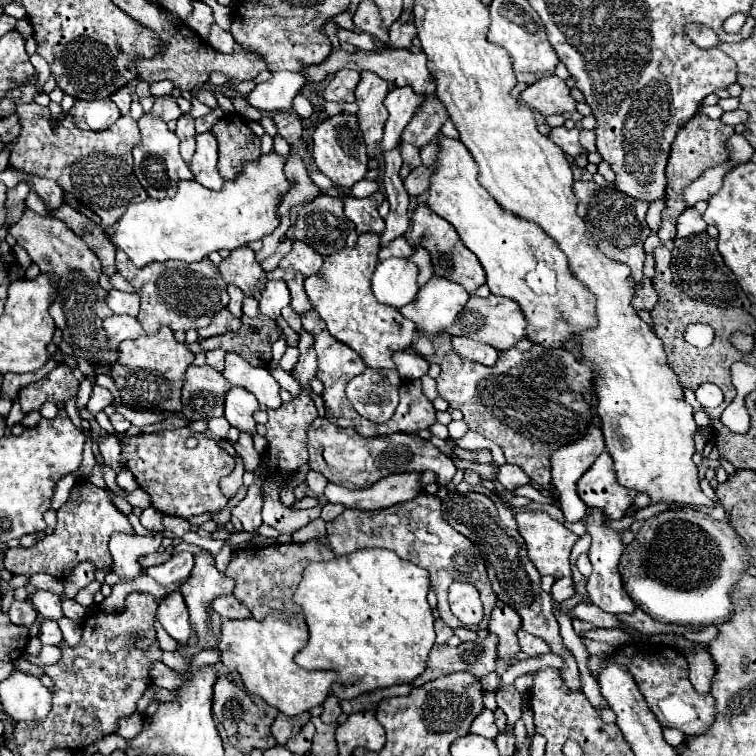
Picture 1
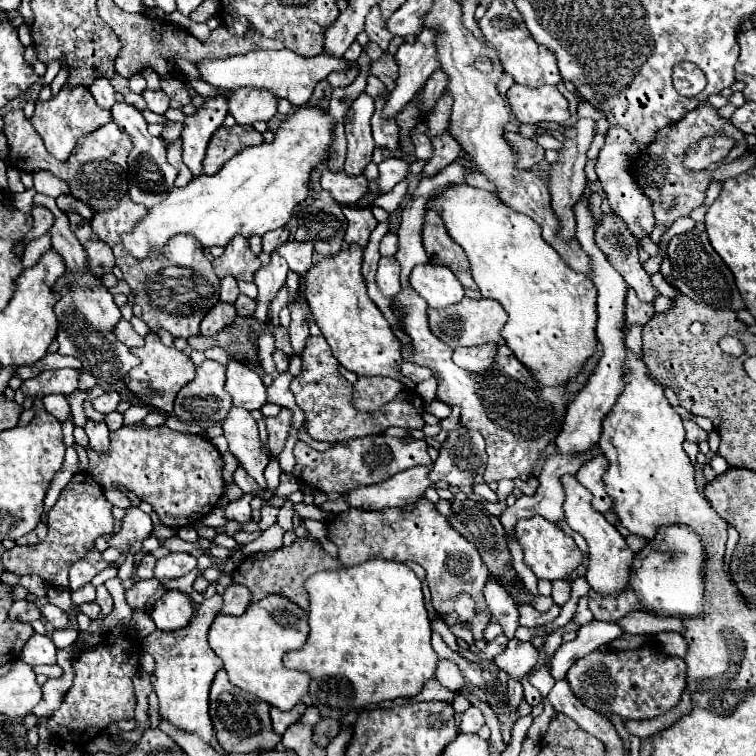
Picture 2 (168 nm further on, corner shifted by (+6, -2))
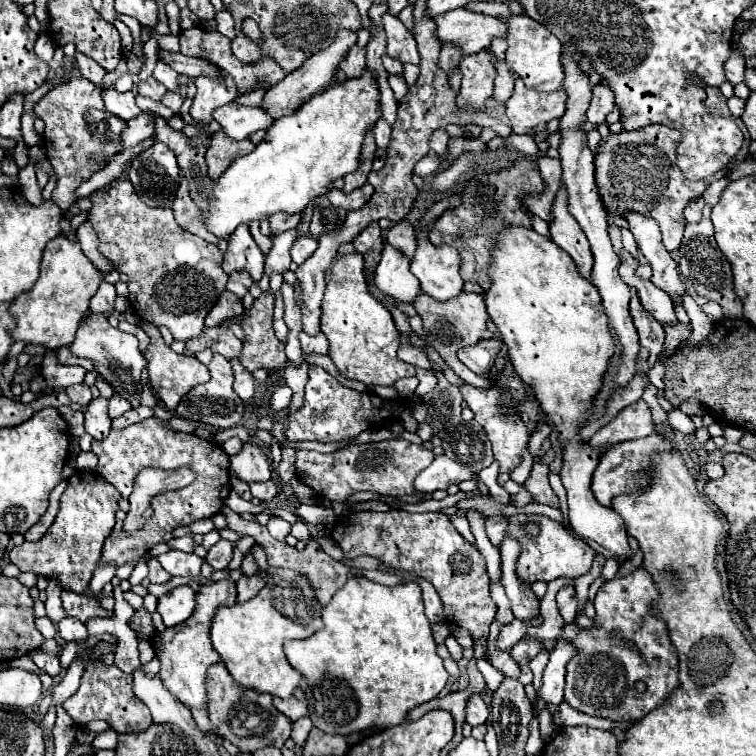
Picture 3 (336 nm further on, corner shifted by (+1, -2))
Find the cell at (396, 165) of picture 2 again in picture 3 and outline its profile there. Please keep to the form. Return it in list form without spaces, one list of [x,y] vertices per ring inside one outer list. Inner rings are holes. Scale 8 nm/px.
[[[426,155],[426,157],[422,157],[420,163],[414,167],[414,173],[420,175],[420,177],[428,177],[428,175],[432,175],[432,173],[440,167],[440,163],[442,163],[442,159],[440,159],[438,155]]]

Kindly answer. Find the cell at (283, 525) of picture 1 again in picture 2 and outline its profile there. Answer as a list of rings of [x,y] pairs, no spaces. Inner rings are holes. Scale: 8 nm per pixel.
[[[233,405],[221,425],[229,441],[229,451],[239,459],[239,463],[247,469],[247,473],[259,483],[259,487],[267,489],[263,469],[269,461],[269,455],[261,451],[257,423],[251,417],[251,411]]]

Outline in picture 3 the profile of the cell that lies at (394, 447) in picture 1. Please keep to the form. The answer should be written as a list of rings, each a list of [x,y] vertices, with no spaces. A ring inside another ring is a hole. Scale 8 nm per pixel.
[[[404,439],[380,443],[348,445],[340,451],[322,455],[318,451],[298,451],[296,475],[302,483],[314,489],[316,495],[328,501],[346,501],[358,491],[374,491],[380,495],[414,495],[414,479],[434,461],[434,453],[422,445]]]

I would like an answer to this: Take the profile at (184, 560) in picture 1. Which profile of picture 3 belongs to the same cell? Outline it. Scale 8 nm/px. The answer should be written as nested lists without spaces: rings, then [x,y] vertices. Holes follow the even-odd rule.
[[[170,549],[164,555],[158,555],[160,565],[170,573],[170,575],[200,575],[200,567],[204,563],[204,559],[200,559],[196,553],[184,553],[184,551],[176,551]]]

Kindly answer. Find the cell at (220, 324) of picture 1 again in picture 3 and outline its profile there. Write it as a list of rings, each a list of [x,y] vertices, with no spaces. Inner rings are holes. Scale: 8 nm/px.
[[[224,291],[218,297],[214,309],[210,309],[210,313],[206,315],[206,327],[216,327],[220,325],[222,319],[234,319],[234,317],[240,317],[242,313],[244,313],[244,307],[240,297],[236,297],[230,291]]]

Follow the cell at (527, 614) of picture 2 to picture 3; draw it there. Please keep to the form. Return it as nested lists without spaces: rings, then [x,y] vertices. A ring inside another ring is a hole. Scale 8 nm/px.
[[[534,617],[532,621],[520,621],[520,619],[514,619],[512,623],[504,625],[500,635],[496,637],[496,649],[502,649],[502,651],[508,651],[516,641],[520,641],[526,633],[526,629],[530,625],[540,625],[542,623],[542,617]]]

